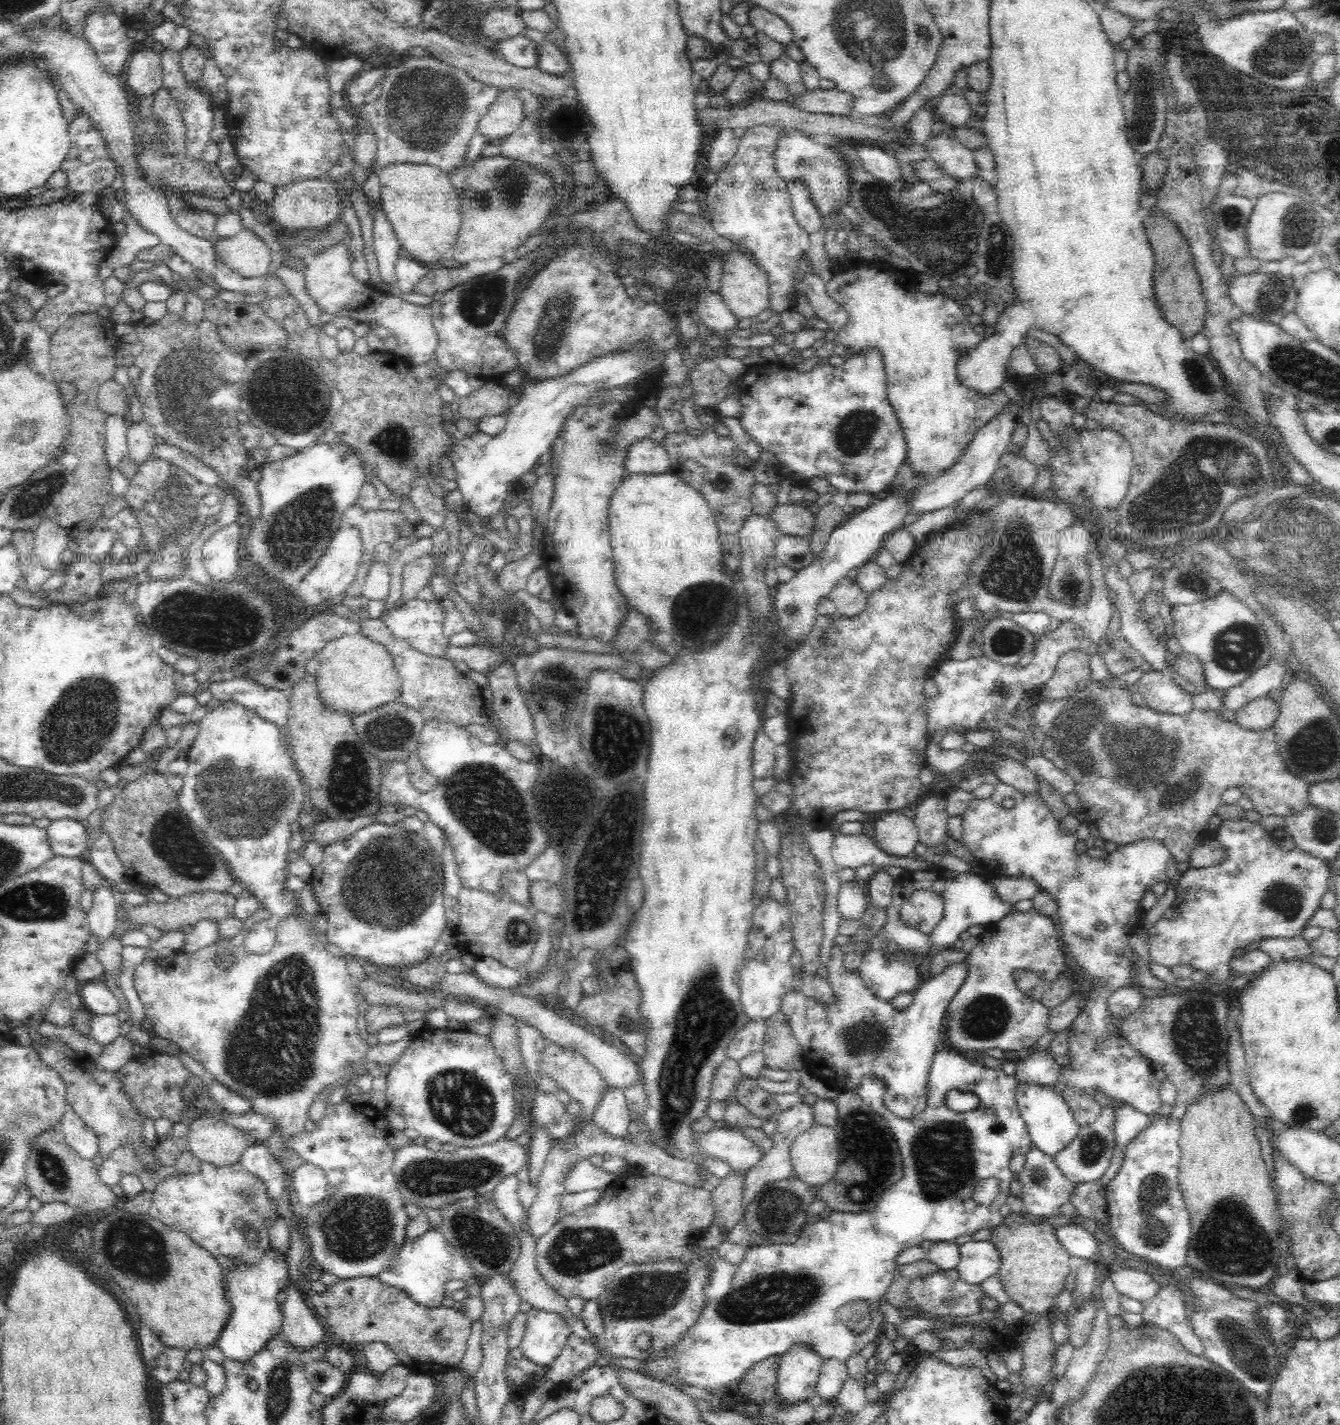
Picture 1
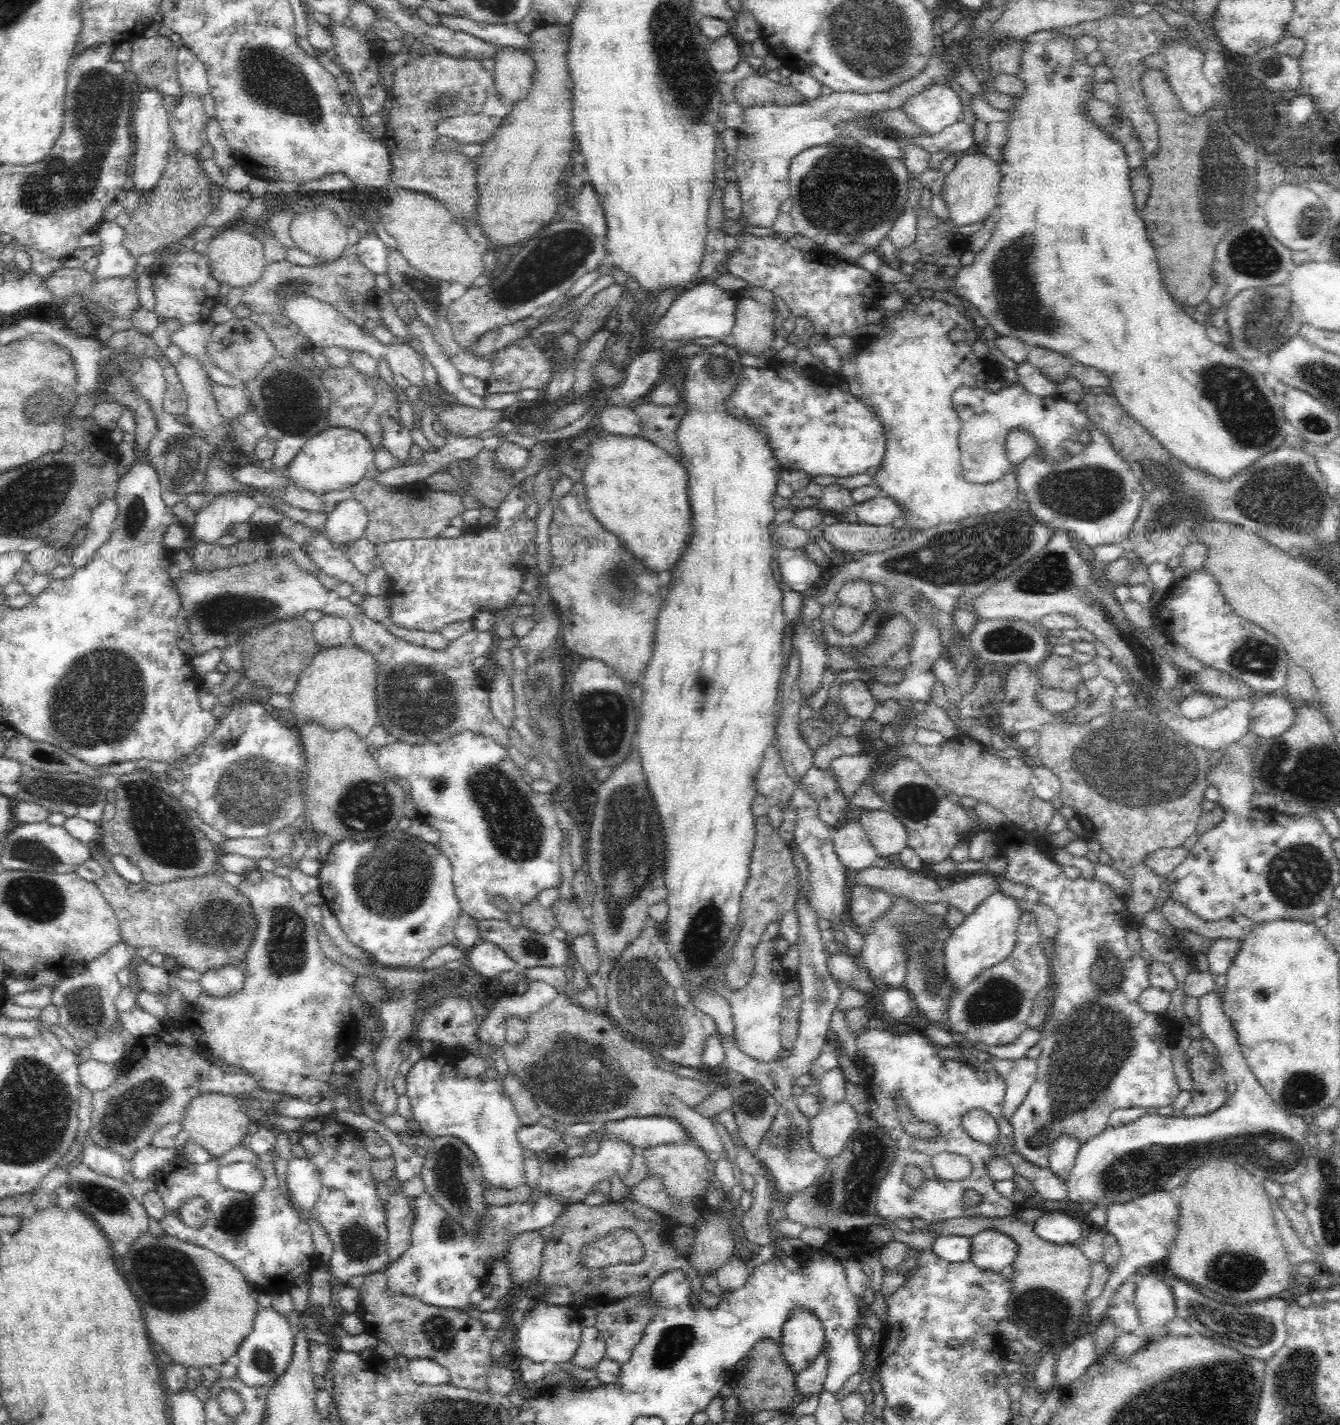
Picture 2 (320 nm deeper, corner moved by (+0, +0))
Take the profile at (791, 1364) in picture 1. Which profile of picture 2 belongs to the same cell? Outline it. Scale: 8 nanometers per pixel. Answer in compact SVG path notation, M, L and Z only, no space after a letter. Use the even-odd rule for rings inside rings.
M794 1306L782 1326L778 1341L788 1366L799 1373L822 1350L825 1330L811 1310L805 1306Z

